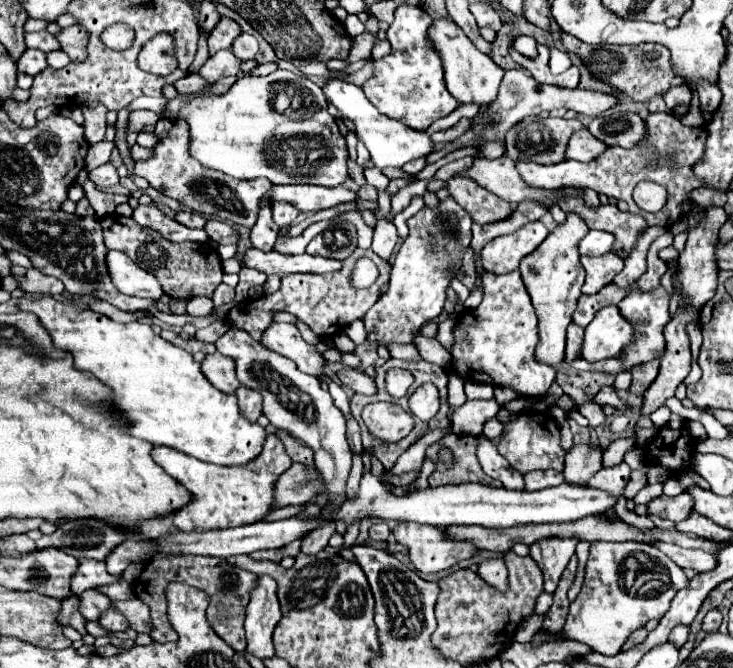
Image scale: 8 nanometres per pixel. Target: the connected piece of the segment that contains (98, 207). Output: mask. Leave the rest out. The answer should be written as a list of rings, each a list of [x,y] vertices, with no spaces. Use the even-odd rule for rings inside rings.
[[[89,178],[81,187],[98,218],[114,214],[115,207],[118,204],[126,203],[130,199],[129,196],[118,196],[116,194],[113,195],[113,193],[99,190]]]

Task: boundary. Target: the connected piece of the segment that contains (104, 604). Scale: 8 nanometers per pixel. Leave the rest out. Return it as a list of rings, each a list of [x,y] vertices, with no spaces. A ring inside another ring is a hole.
[[[90,588],[84,591],[79,595],[79,599],[79,611],[87,620],[93,620],[93,622],[99,622],[101,612],[109,610],[109,606],[111,606],[111,600],[96,588]]]

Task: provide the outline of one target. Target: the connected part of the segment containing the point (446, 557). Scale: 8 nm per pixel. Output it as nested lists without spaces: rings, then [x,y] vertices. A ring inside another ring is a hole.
[[[399,522],[393,536],[399,544],[409,548],[411,562],[421,572],[439,572],[475,554],[473,544],[453,542],[445,536],[443,528],[437,526]]]

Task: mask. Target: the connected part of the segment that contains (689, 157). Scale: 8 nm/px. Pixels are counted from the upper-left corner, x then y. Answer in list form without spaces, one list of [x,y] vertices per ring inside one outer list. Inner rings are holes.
[[[663,112],[647,116],[645,124],[647,124],[649,136],[631,150],[609,148],[605,154],[597,156],[597,160],[593,160],[589,164],[573,162],[573,160],[565,160],[555,166],[541,166],[535,162],[517,162],[517,172],[533,188],[551,188],[553,190],[553,188],[561,188],[561,186],[587,186],[609,198],[613,196],[617,200],[625,200],[629,204],[631,212],[643,216],[649,226],[665,228],[679,218],[679,214],[681,214],[679,204],[687,198],[687,192],[701,186],[699,180],[693,176],[691,166],[703,156],[707,132],[705,132],[705,128],[687,128],[671,114],[663,114]],[[641,180],[649,180],[649,182],[655,182],[655,184],[661,184],[663,188],[667,188],[667,194],[669,194],[667,204],[655,214],[643,212],[633,202],[633,188]]]

